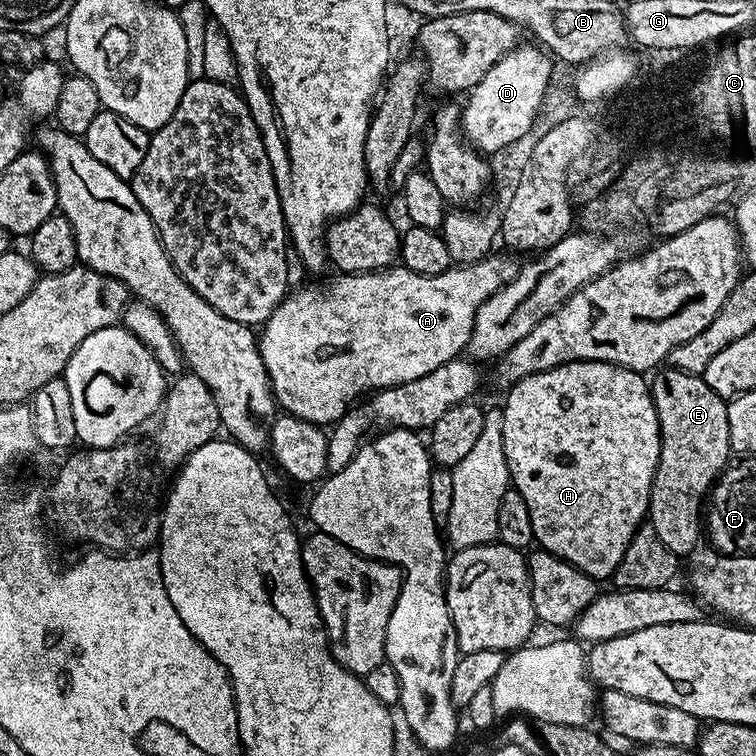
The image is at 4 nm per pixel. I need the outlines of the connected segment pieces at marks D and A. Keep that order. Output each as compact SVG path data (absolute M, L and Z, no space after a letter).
M517 46L513 48L511 52L508 52L486 72L486 76L481 82L469 89L466 98L468 102L467 104L465 102L461 109L461 131L464 133L465 139L477 151L491 156L528 133L532 122L536 117L539 117L546 102L544 98L548 92L548 83L552 80L552 63L554 63L554 60L543 47L535 47L523 48L523 46Z
M489 254L484 259L473 264L462 264L448 268L437 276L423 276L414 274L409 268L393 266L387 270L375 272L354 272L351 274L336 274L329 284L320 284L317 288L300 288L289 291L281 304L276 307L274 314L262 325L258 332L258 343L262 362L268 371L268 377L272 383L272 393L276 395L276 403L289 416L297 416L299 420L305 420L311 424L331 426L340 420L345 412L349 411L357 403L356 400L363 392L371 393L373 390L393 388L402 382L410 382L414 378L422 378L422 374L430 374L430 370L438 370L446 362L457 359L467 349L474 322L482 302L486 302L493 294L500 291L504 285L516 279L518 264L515 264L508 256L496 256Z

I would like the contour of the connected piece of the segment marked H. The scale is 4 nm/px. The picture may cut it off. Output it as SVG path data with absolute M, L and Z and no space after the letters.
M575 360L545 372L535 372L507 389L508 401L502 404L504 425L504 453L508 463L508 479L511 487L517 488L526 498L526 506L530 509L530 526L534 526L534 541L543 551L554 554L570 566L582 570L589 578L597 582L615 577L618 562L622 562L622 554L626 554L626 546L630 546L630 538L645 523L650 502L650 490L654 482L654 474L660 457L660 423L654 410L652 389L649 381L641 373L623 368L617 364L607 364L601 360Z

